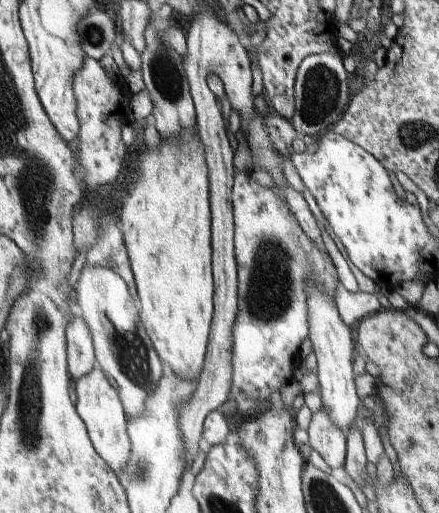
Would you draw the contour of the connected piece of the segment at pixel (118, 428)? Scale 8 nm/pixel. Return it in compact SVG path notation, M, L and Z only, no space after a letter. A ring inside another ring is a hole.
M95 364L85 376L76 380L76 393L77 410L84 419L92 445L113 470L122 474L130 453L130 438L126 431L126 416L118 390L111 385L100 365Z

